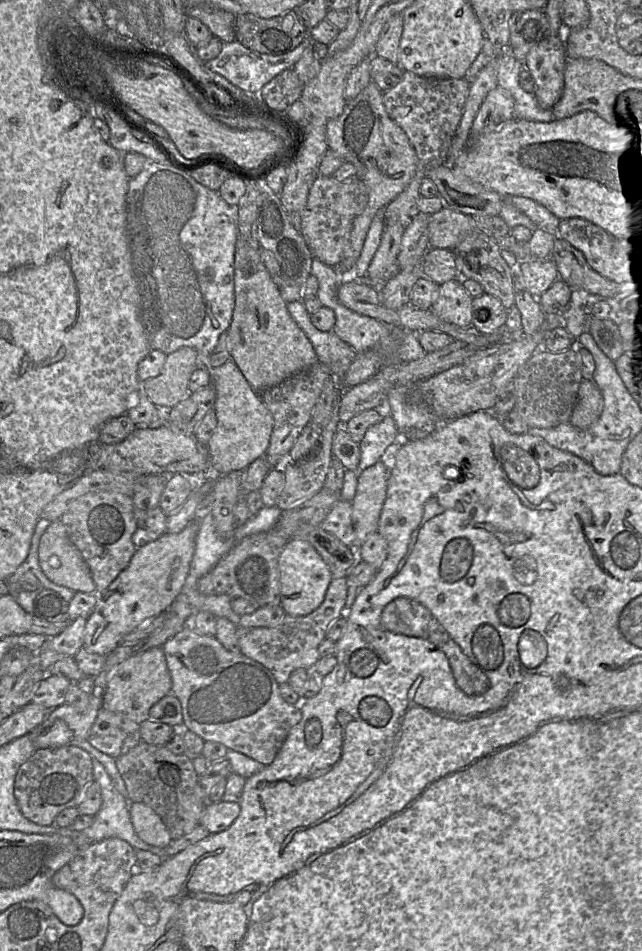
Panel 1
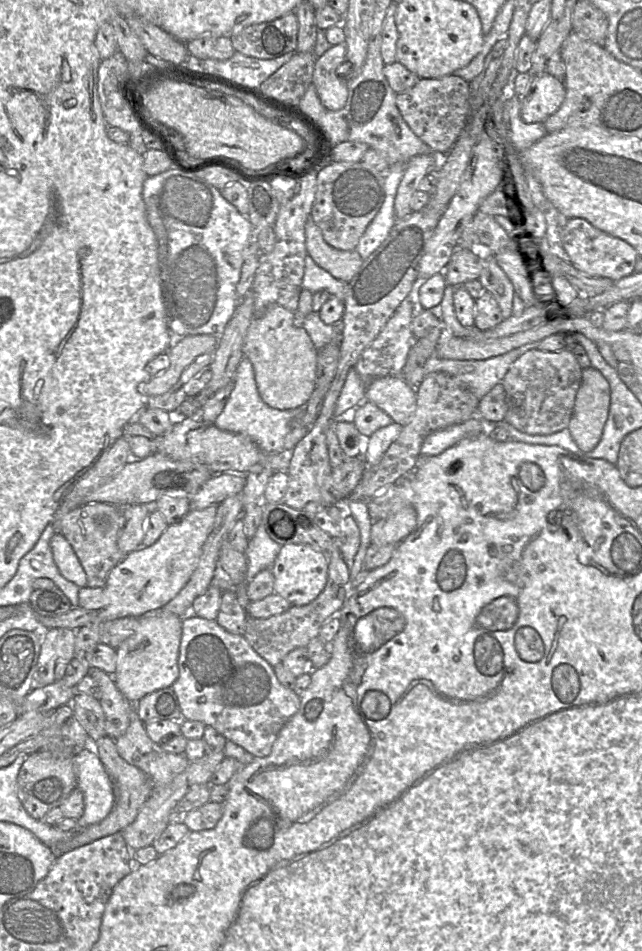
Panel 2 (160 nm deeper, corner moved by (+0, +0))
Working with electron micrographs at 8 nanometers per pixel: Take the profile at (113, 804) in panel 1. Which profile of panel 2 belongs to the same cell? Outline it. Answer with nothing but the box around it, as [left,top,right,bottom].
[73,746,114,827]

